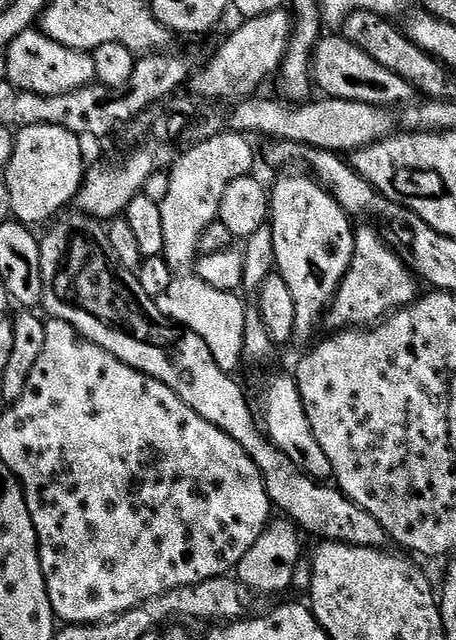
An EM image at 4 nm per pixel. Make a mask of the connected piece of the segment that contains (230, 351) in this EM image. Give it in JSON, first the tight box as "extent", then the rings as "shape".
{"extent":[157,275,246,373],"shape":[[[186,275],[175,276],[174,281],[168,283],[164,293],[157,297],[158,310],[178,325],[196,331],[196,335],[200,335],[200,339],[204,339],[204,343],[208,343],[208,351],[212,351],[212,359],[216,359],[216,363],[220,363],[220,367],[224,372],[234,373],[237,370],[238,360],[243,360],[244,357],[242,335],[244,333],[244,323],[246,322],[246,312],[244,304],[242,305],[241,299],[238,298],[239,294],[237,292],[216,291],[216,287],[208,287],[208,283],[204,283],[204,279],[200,279],[196,275],[182,276]]]}

